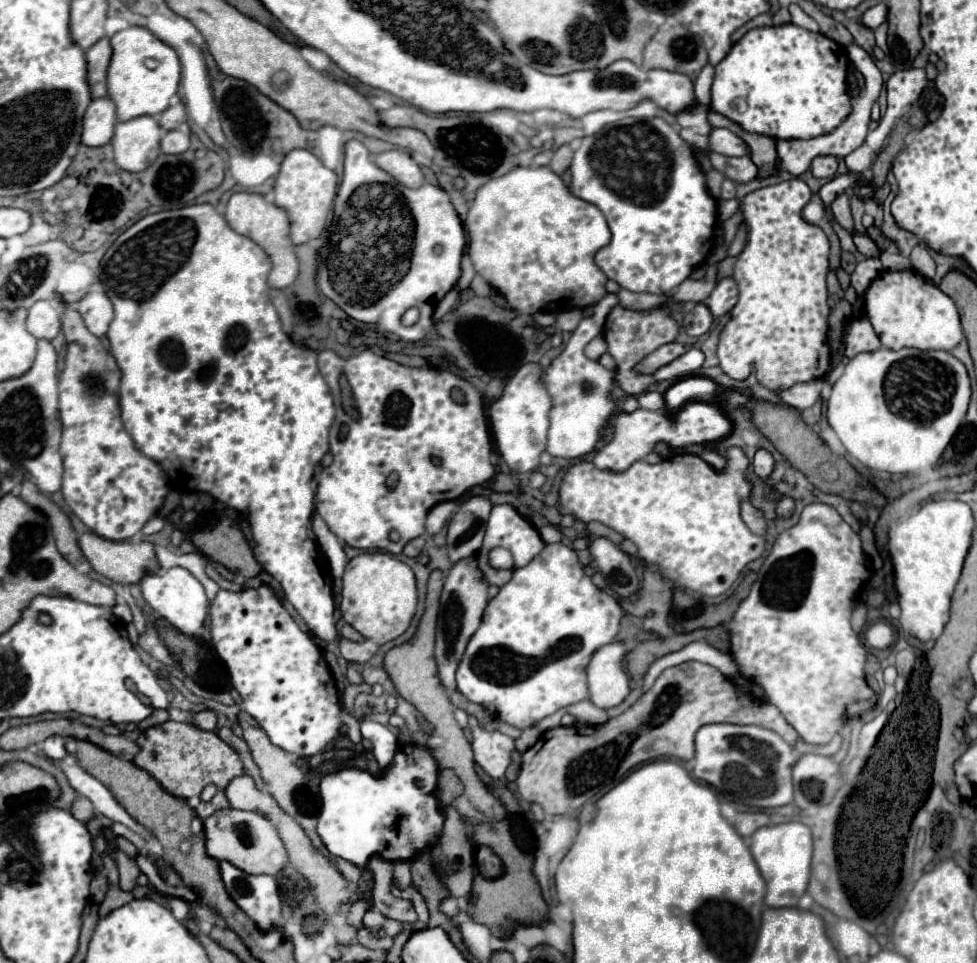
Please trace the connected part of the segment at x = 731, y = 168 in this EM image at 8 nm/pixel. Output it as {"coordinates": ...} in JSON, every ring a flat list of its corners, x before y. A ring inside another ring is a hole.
{"coordinates":[[710,153,710,163,716,171,724,173,728,179,732,179,736,183,750,183,758,177,758,167,750,159,750,155,726,157,720,153]]}

